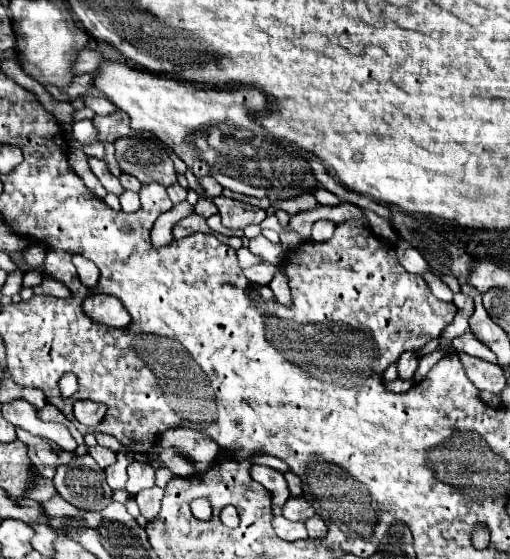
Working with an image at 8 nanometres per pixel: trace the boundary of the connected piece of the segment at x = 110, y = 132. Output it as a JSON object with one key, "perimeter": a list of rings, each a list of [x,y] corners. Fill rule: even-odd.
{"perimeter":[[[116,111],[116,113],[106,115],[106,117],[94,117],[92,121],[100,131],[102,143],[106,143],[106,141],[114,143],[118,137],[134,135],[134,131],[130,127],[130,117],[124,111]]]}

